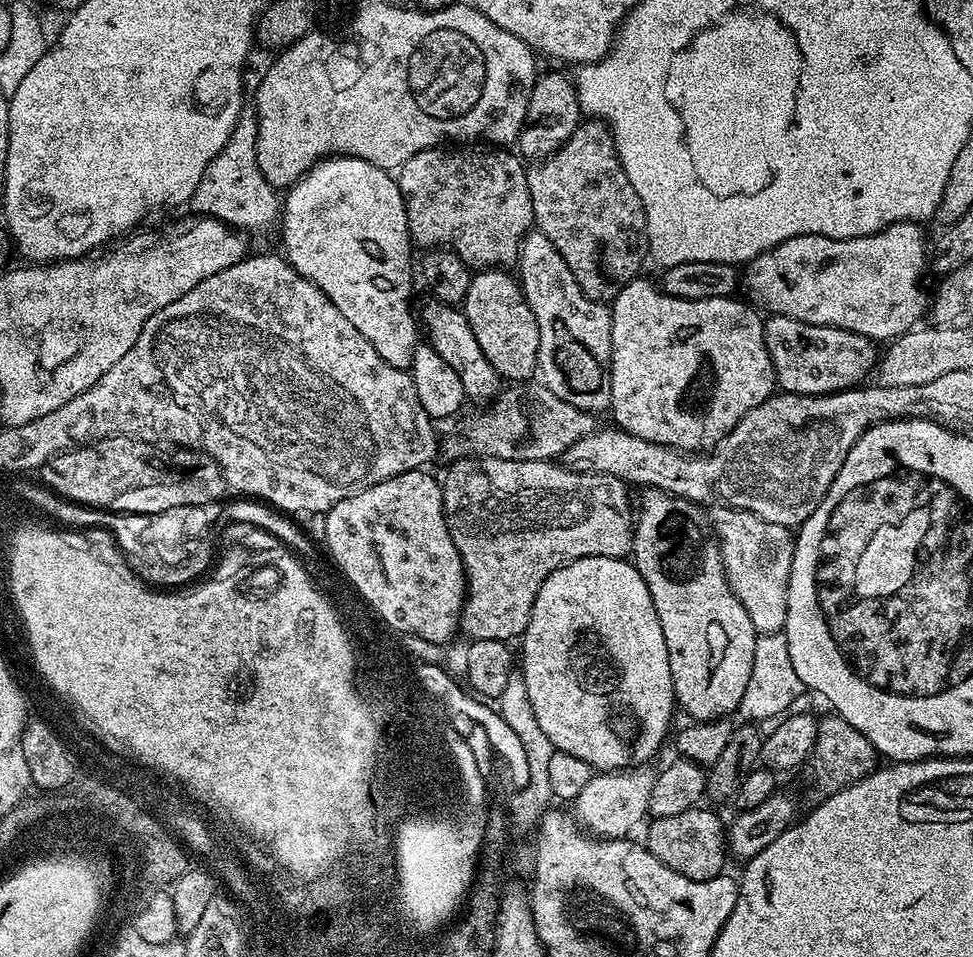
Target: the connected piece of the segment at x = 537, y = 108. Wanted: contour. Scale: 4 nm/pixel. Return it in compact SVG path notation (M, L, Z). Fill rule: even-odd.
M548 72L537 75L536 85L532 88L528 103L527 123L520 129L514 144L519 155L528 162L539 162L557 152L570 134L574 134L577 124L581 123L580 103L576 100L576 86L571 75L564 72Z

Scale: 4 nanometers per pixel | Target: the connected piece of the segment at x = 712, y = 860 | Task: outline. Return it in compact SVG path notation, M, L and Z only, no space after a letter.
M697 806L670 817L658 817L647 825L646 846L650 854L654 854L658 862L670 866L670 870L678 870L682 878L690 878L694 882L713 880L725 871L726 824L704 807Z

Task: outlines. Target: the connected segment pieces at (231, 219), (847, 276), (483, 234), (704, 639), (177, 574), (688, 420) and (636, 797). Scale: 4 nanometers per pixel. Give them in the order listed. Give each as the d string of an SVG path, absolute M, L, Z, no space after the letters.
M248 106L241 112L228 144L212 159L210 166L203 172L202 182L198 184L197 190L192 195L190 206L198 212L197 215L220 220L229 227L243 231L262 230L268 227L275 218L277 221L280 214L280 198L272 184L266 182L265 176L257 164L256 142L257 112L255 107Z
M901 222L899 224L891 224L890 227L882 229L881 232L875 232L869 236L855 236L849 240L835 240L829 236L795 236L794 238L790 238L770 250L766 250L761 256L757 256L755 260L748 261L742 272L743 287L748 287L749 297L747 296L747 299L768 314L789 316L790 318L801 320L814 326L830 326L831 328L850 330L854 334L862 334L868 337L874 342L881 342L880 340L891 342L896 337L906 334L917 327L923 321L920 320L923 316L925 319L926 313L930 308L929 293L924 293L924 271L927 268L929 271L930 268L930 252L928 256L928 240L924 237L924 232L920 228L923 227L916 222Z
M437 146L422 150L398 169L400 193L408 215L408 233L419 247L421 244L421 249L447 246L472 270L507 269L515 265L520 254L520 240L534 224L525 161L512 150L451 152L448 148L451 147Z
M645 487L641 492L640 504L638 500L634 512L630 560L636 565L638 574L642 574L646 590L650 590L650 598L654 598L658 622L662 622L662 638L666 638L666 654L670 658L670 674L679 711L684 711L696 722L731 717L740 707L754 669L758 637L754 622L750 622L746 606L742 606L734 590L730 590L720 562L720 546L713 539L712 525L705 509L693 500L666 490Z
M199 503L186 505L181 518L176 510L164 511L161 515L149 515L149 524L130 538L132 548L127 559L130 561L132 571L141 580L152 586L189 585L209 571L214 560L214 552L212 554L214 516L208 512L207 503Z
M643 278L632 280L617 294L610 304L610 413L616 419L613 420L615 427L638 438L646 438L646 442L658 442L689 454L703 454L711 452L745 414L777 391L774 366L764 341L761 313L751 303L736 299L731 295L687 300L672 296Z
M652 766L622 768L619 772L596 772L574 801L575 819L596 838L618 840L631 837L631 832L640 823L643 825L649 815L648 803L656 776L657 769Z

